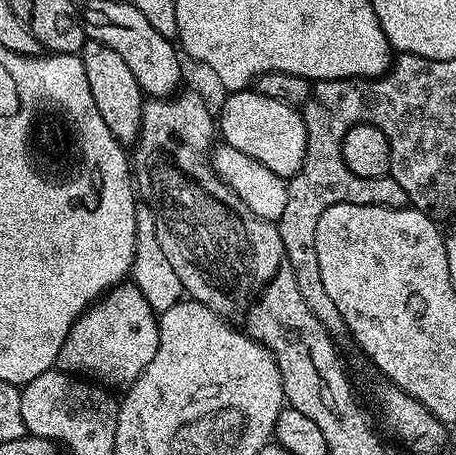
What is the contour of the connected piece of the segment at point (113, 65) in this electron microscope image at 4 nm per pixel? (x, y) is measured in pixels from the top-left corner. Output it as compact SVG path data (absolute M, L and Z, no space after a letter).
M85 40L79 55L81 64L86 67L90 95L94 95L94 103L98 106L98 120L110 127L110 135L117 137L121 145L135 145L136 136L140 134L142 107L146 100L146 94L138 87L138 79L134 79L128 64L112 48L106 47L106 43Z

